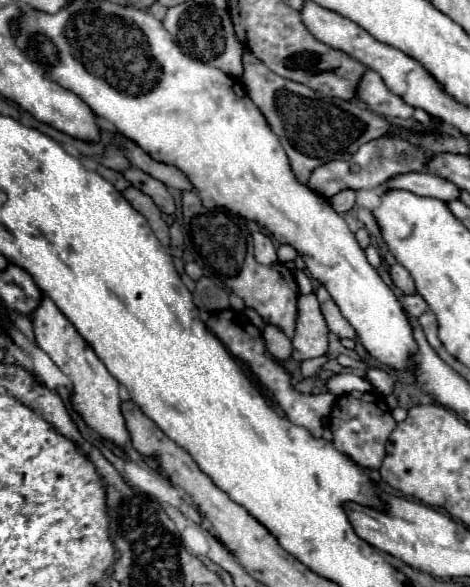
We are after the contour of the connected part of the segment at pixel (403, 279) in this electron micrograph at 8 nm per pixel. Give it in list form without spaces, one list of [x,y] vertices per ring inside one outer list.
[[[394,263],[390,267],[390,277],[392,277],[392,283],[402,291],[402,293],[414,293],[414,279],[412,275],[400,265],[400,263]]]

